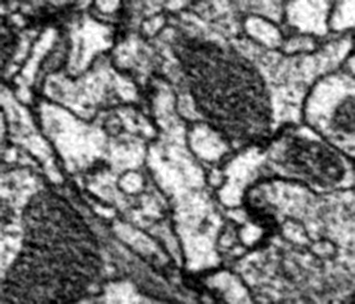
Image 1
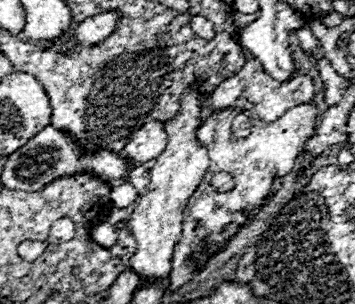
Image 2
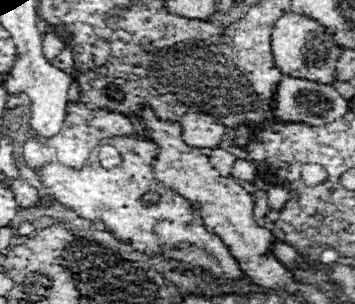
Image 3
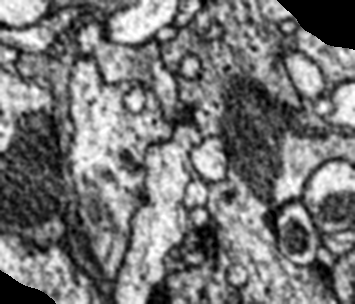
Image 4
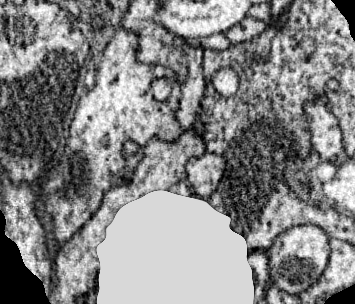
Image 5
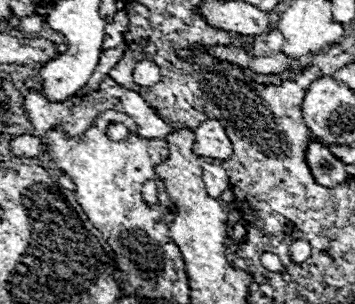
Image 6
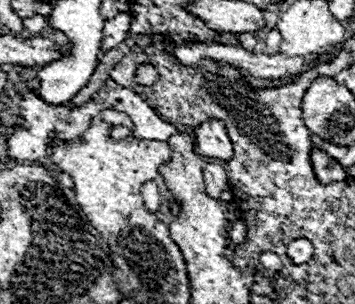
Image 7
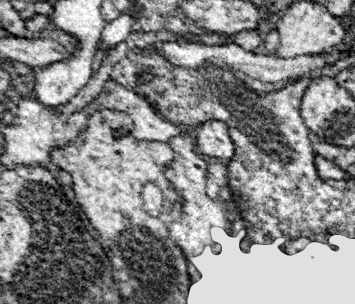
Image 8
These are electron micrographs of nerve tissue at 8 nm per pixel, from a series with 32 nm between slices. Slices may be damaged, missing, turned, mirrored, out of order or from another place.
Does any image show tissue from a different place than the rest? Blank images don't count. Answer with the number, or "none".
none

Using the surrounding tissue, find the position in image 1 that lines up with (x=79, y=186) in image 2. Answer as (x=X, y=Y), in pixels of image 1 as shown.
(x=275, y=186)

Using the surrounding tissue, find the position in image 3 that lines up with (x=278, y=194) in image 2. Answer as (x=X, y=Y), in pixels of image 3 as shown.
(x=103, y=233)

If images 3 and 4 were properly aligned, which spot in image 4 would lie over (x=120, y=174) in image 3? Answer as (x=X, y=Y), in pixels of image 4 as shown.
(x=127, y=117)

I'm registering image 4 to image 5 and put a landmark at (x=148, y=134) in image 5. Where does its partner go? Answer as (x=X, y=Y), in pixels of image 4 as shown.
(x=143, y=148)

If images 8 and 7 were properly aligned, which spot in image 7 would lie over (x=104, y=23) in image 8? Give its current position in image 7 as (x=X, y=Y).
(x=104, y=23)

